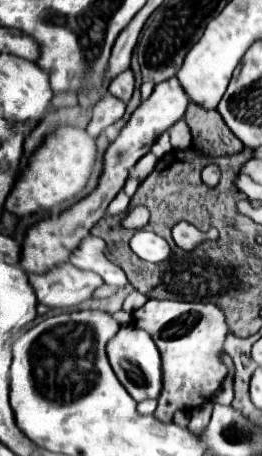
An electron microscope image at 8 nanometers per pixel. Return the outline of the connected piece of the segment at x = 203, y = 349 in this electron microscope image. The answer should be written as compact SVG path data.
M149 300L133 312L133 318L139 328L151 334L157 350L161 352L163 388L153 416L161 422L173 422L173 414L177 410L191 410L209 402L227 376L227 366L219 360L219 352L229 332L225 314L215 304Z

